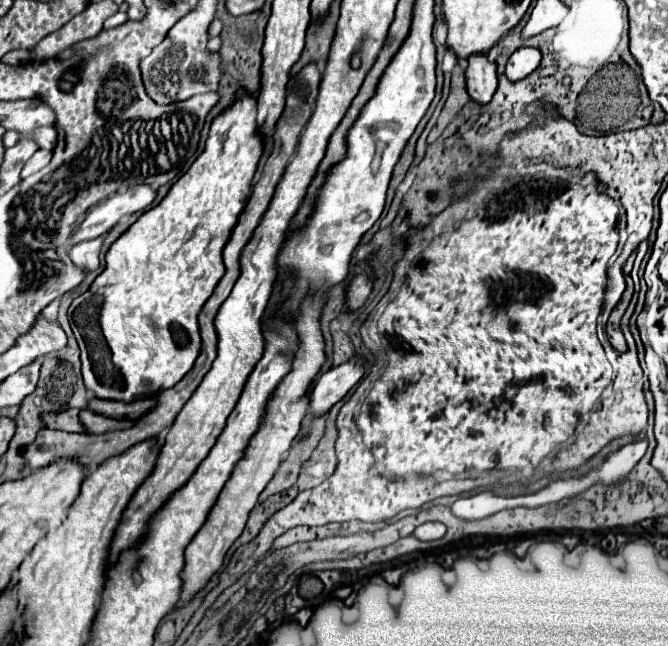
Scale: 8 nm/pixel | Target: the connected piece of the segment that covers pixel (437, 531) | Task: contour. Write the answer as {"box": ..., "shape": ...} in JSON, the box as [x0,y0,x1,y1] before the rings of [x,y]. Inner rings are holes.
{"box":[415,521,445,541],"shape":[[[427,521],[423,525],[419,525],[415,529],[415,537],[419,537],[421,541],[433,541],[433,539],[441,539],[445,535],[445,525],[443,523],[437,523],[437,521]]]}

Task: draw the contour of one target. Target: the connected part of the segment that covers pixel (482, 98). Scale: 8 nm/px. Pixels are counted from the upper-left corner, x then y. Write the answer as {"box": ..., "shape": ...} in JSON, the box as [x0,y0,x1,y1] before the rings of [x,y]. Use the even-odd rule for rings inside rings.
{"box":[467,53,497,103],"shape":[[[475,53],[467,59],[467,93],[477,103],[491,101],[497,89],[497,67],[487,59],[487,53]]]}

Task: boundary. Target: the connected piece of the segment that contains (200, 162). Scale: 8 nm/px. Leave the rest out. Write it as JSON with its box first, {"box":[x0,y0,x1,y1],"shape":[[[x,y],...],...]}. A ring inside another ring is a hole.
{"box":[69,89,263,403],"shape":[[[245,89],[237,91],[235,103],[213,119],[205,149],[193,161],[189,171],[179,177],[177,183],[173,183],[157,207],[145,211],[109,247],[105,255],[105,271],[83,295],[73,299],[69,307],[69,319],[81,349],[81,373],[85,387],[91,389],[95,397],[127,403],[143,397],[155,397],[163,389],[179,383],[193,367],[201,349],[197,317],[223,277],[223,247],[227,245],[233,227],[237,225],[237,219],[249,199],[251,179],[255,177],[259,159],[263,155],[257,97],[259,93]]]}

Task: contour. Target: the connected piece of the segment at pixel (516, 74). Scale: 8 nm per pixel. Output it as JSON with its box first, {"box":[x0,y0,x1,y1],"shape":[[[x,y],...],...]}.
{"box":[505,47,541,81],"shape":[[[519,47],[517,51],[513,51],[513,55],[507,61],[505,67],[505,75],[511,81],[519,81],[523,77],[527,77],[529,73],[533,73],[537,69],[541,61],[541,51],[533,49],[533,47]]]}

